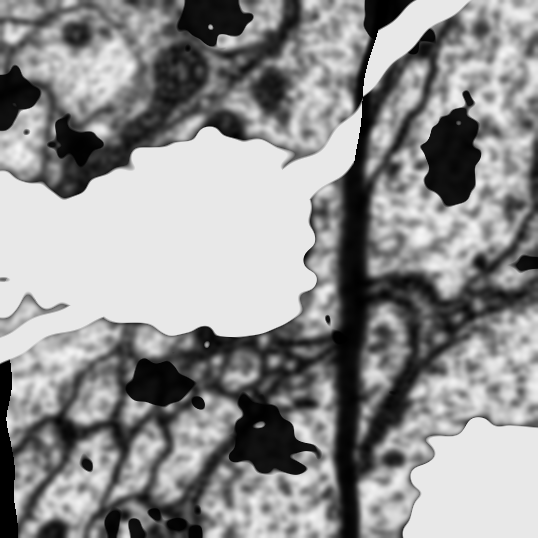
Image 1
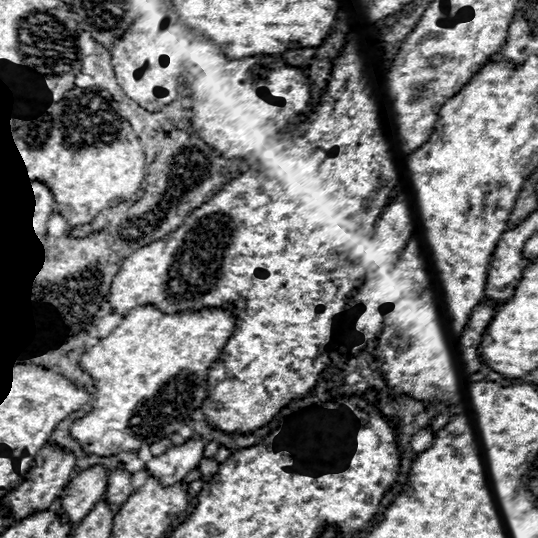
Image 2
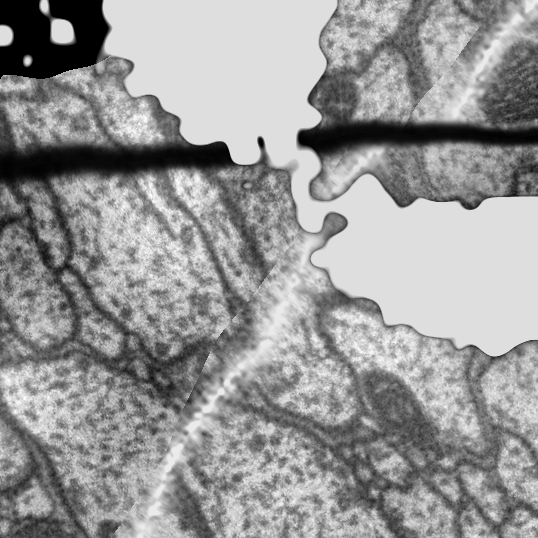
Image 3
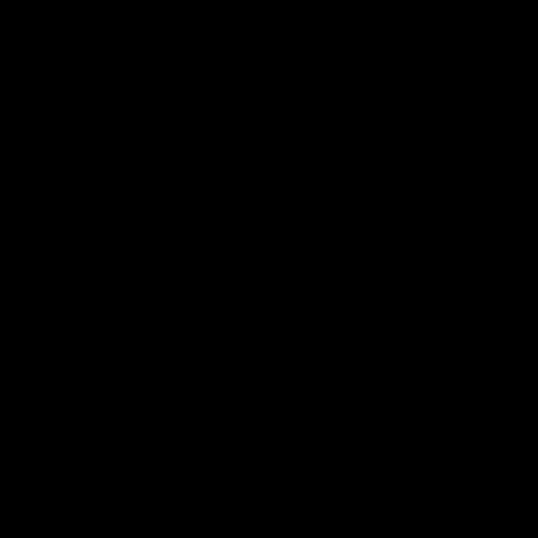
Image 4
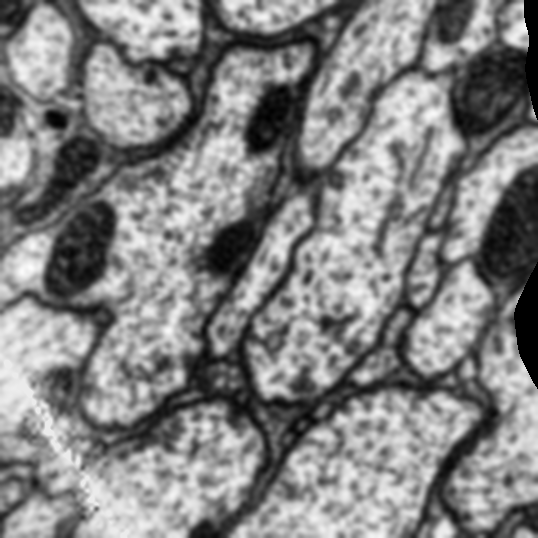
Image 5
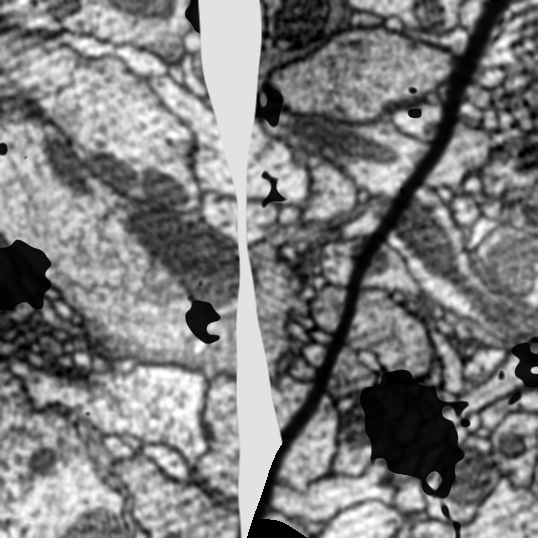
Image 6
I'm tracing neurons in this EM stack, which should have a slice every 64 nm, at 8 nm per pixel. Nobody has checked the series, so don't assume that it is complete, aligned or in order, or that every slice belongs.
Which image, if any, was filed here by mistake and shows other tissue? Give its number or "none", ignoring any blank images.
6

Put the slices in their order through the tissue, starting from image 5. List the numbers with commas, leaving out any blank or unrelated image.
5, 2, 3, 1

